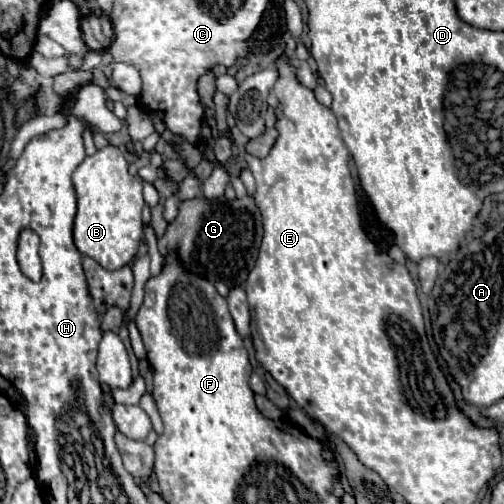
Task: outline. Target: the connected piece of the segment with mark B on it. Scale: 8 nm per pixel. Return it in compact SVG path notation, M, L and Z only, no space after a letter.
M107 145L95 155L85 157L73 173L73 185L77 193L77 217L73 227L73 239L81 255L93 257L101 267L113 271L127 265L139 247L143 235L141 209L143 185L129 173L129 165L123 153Z

